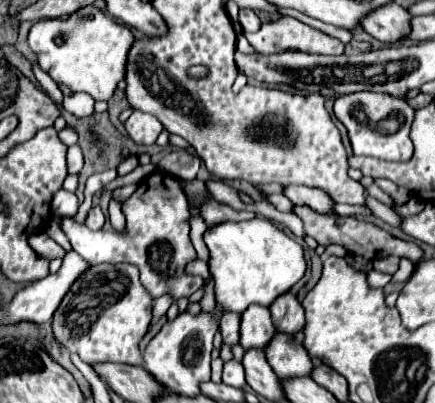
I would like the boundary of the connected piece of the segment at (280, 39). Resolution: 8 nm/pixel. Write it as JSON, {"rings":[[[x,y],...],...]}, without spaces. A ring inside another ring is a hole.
{"rings":[[[278,18],[276,22],[262,24],[254,34],[246,34],[252,48],[260,54],[278,54],[286,50],[300,50],[308,54],[332,54],[340,56],[344,44],[328,34],[322,34],[296,18]]]}

